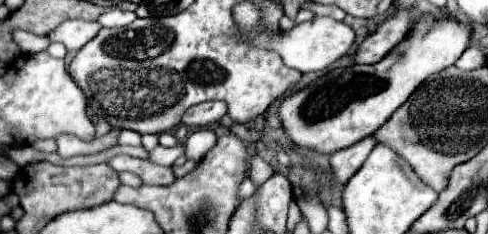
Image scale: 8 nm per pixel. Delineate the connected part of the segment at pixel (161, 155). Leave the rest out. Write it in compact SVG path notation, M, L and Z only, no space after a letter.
M178 143L178 145L172 147L172 149L166 149L166 147L158 145L154 151L150 151L150 159L152 159L154 163L158 163L158 165L174 165L174 161L176 161L178 157L182 157L182 155L186 155L186 149L184 149L182 143Z

